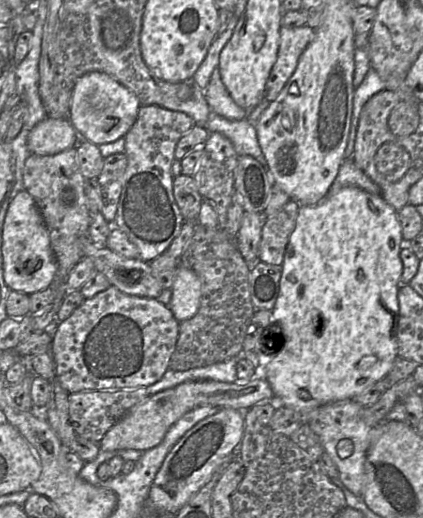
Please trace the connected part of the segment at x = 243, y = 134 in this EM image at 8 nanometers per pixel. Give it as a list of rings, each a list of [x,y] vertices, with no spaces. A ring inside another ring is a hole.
[[[211,112],[203,126],[209,133],[219,132],[226,136],[238,155],[252,156],[268,171],[266,158],[257,139],[256,128],[246,118],[230,120]]]

